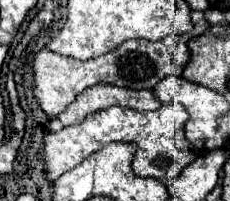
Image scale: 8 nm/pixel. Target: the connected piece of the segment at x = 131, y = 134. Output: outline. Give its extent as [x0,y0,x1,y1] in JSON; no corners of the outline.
[44,103,198,185]

